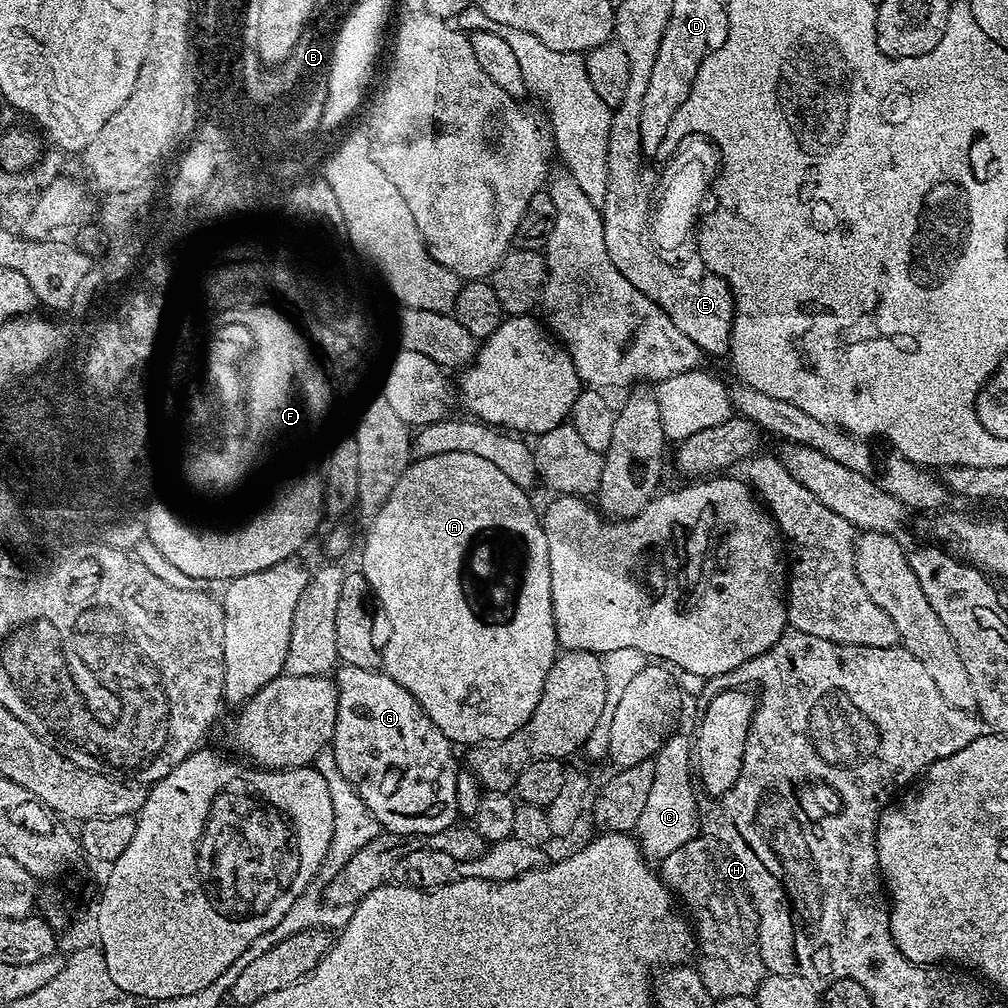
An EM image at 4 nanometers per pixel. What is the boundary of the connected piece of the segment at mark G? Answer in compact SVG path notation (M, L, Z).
M349 664L335 669L334 683L338 694L338 718L332 735L330 751L334 754L334 758L338 758L338 770L342 770L342 778L346 778L346 782L350 782L350 786L354 786L354 790L360 795L362 802L366 802L366 806L370 806L370 814L374 814L374 818L378 818L381 829L393 836L425 836L426 834L438 834L442 830L453 827L458 820L458 797L454 794L454 786L458 782L457 749L452 741L446 738L446 734L442 734L442 730L438 730L438 726L434 726L434 722L430 720L426 710L422 710L422 706L418 706L416 696L410 694L410 690L402 690L402 686L398 686L398 682L394 682L394 678L387 676L383 670L362 670L358 666Z

